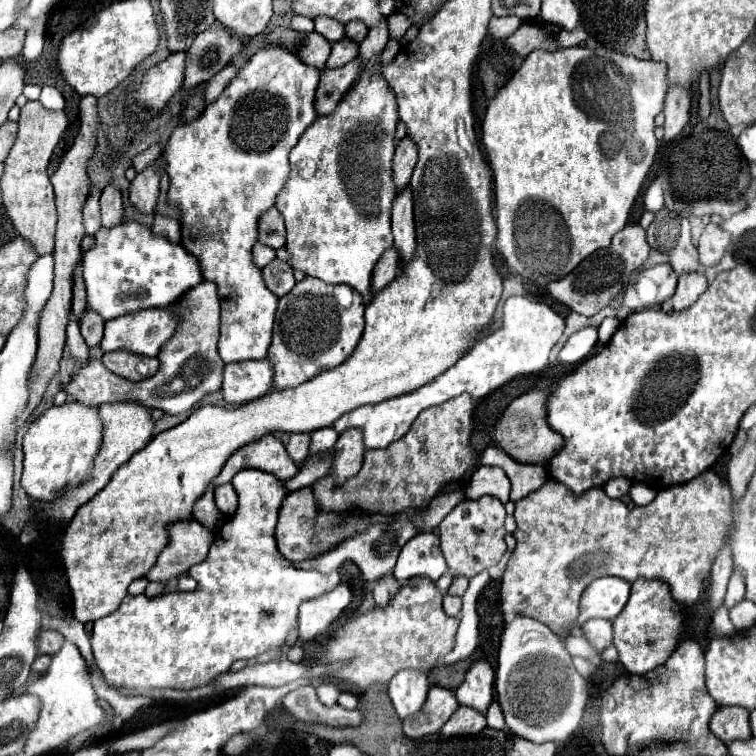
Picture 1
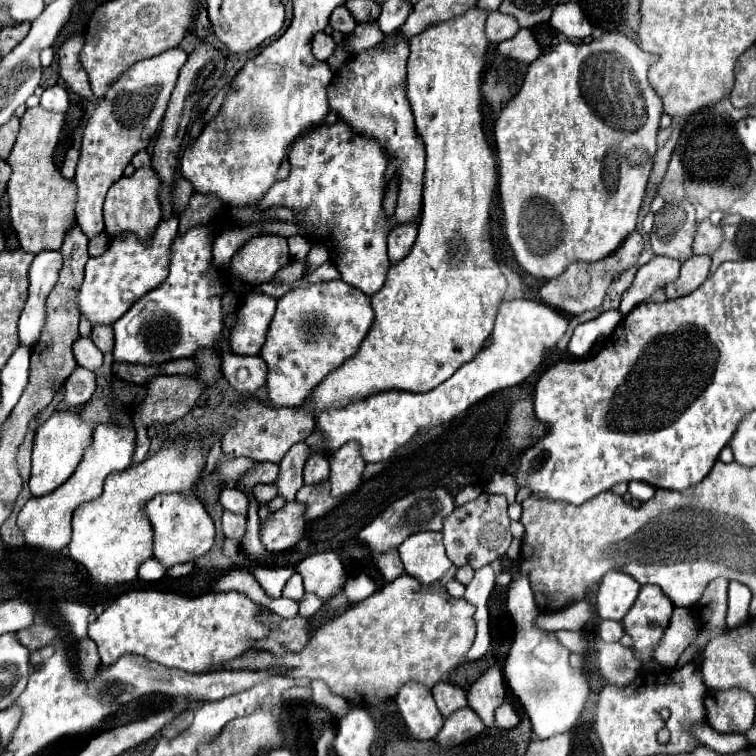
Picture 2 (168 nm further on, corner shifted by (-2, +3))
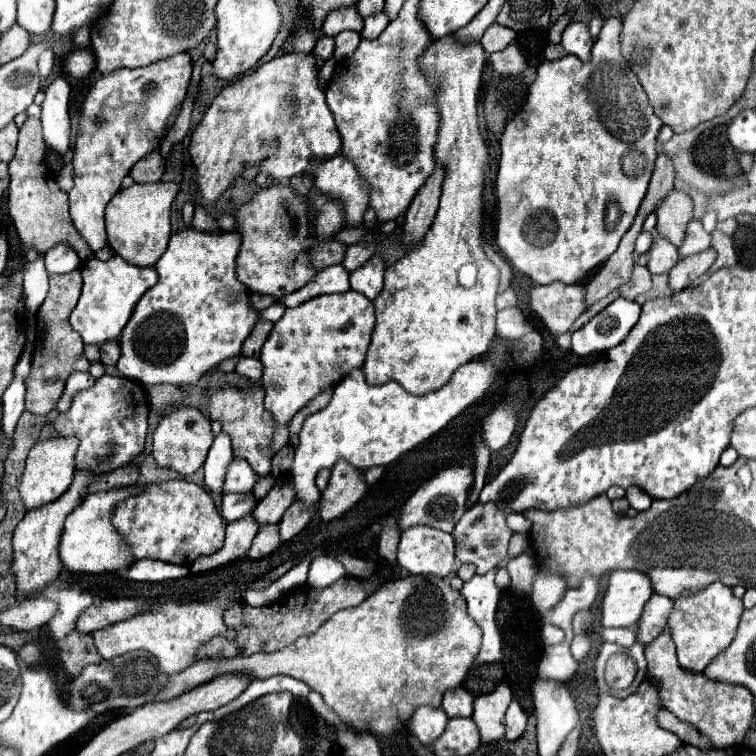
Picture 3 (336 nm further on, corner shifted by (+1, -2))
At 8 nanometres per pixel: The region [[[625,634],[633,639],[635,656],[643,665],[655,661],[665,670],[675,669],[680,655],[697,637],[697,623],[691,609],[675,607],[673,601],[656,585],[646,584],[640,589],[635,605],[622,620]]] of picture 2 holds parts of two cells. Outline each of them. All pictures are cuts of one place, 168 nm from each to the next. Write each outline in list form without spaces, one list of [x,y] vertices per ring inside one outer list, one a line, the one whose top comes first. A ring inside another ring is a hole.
[[[646,584],[640,589],[622,623],[625,634],[633,639],[635,656],[643,665],[654,661],[653,650],[666,631],[674,612],[673,601],[656,585]]]
[[[675,607],[670,624],[653,650],[653,660],[665,670],[675,669],[680,655],[697,637],[697,623],[691,609]]]

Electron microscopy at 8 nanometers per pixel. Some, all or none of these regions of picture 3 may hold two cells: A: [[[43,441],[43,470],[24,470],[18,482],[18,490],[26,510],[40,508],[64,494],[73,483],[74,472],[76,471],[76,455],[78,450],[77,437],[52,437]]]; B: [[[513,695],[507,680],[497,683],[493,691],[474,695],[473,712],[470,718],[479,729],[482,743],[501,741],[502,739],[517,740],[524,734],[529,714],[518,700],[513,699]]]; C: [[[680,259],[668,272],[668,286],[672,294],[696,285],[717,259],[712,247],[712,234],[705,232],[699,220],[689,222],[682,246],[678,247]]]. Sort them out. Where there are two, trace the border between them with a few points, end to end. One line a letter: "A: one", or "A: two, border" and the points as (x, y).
A: one
B: two, border (514, 699), (506, 707), (504, 713), (504, 738)
C: two, border (711, 247), (692, 255), (680, 257)

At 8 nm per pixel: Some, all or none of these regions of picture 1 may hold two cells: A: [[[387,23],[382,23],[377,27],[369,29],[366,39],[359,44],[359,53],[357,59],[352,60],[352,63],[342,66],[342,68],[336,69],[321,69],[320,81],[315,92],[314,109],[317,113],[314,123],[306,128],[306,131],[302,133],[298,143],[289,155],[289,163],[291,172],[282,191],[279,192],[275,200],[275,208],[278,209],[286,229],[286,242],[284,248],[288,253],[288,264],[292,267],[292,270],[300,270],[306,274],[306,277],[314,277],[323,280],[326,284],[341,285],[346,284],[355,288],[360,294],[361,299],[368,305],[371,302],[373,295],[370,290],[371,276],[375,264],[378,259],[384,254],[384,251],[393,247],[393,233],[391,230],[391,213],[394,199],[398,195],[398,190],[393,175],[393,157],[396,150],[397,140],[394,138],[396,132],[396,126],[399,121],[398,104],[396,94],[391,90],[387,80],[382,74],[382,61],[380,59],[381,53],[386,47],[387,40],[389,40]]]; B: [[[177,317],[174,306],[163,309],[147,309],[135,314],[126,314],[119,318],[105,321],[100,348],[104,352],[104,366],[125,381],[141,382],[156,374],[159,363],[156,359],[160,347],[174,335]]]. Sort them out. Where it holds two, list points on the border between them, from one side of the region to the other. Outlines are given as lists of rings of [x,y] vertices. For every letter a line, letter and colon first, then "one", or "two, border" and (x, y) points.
A: two, border (356, 59), (359, 61), (360, 66), (355, 80), (332, 111), (327, 114), (317, 115)
B: two, border (104, 353), (125, 349), (155, 358)

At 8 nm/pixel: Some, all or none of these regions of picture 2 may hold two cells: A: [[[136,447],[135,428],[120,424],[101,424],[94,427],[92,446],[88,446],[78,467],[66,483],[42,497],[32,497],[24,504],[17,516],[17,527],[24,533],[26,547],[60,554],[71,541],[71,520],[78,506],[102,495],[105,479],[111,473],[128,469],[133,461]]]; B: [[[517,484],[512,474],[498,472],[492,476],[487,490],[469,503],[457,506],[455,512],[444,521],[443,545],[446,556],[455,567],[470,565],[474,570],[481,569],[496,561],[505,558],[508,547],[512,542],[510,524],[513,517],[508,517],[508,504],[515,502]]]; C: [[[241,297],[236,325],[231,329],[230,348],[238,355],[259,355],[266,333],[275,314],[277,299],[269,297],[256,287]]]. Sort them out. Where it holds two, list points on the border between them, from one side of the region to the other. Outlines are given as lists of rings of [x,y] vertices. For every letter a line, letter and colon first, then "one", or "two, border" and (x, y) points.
A: one
B: two, border (486, 491), (501, 494), (509, 503)
C: one

